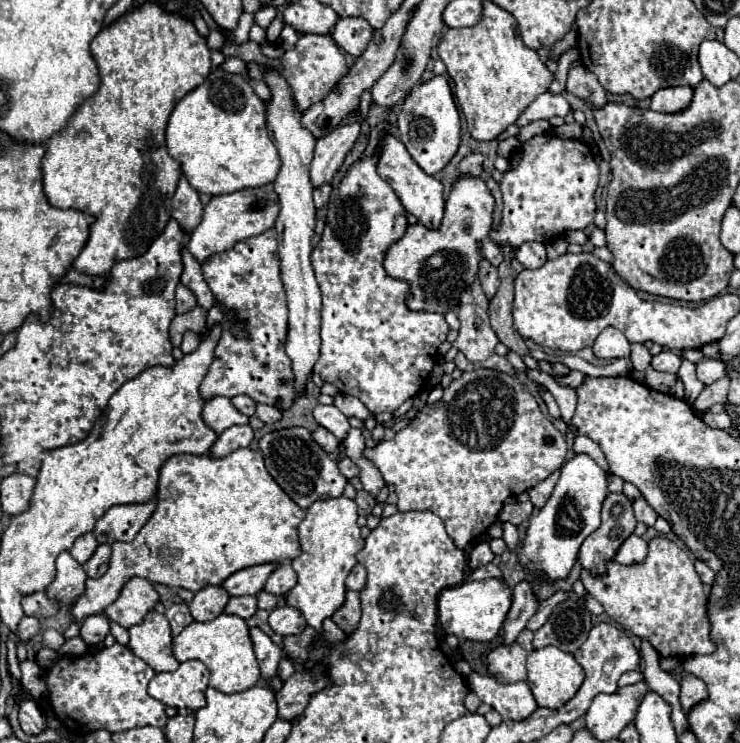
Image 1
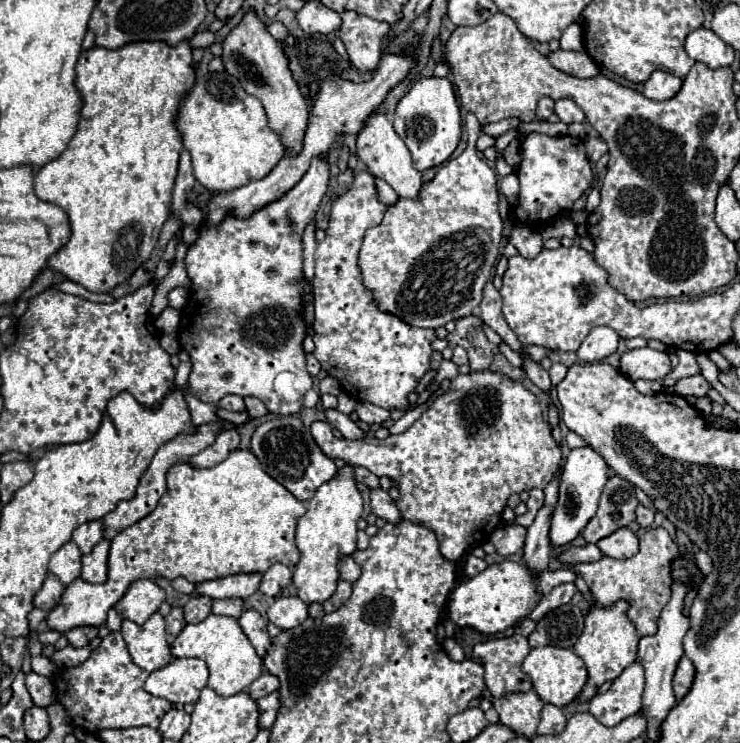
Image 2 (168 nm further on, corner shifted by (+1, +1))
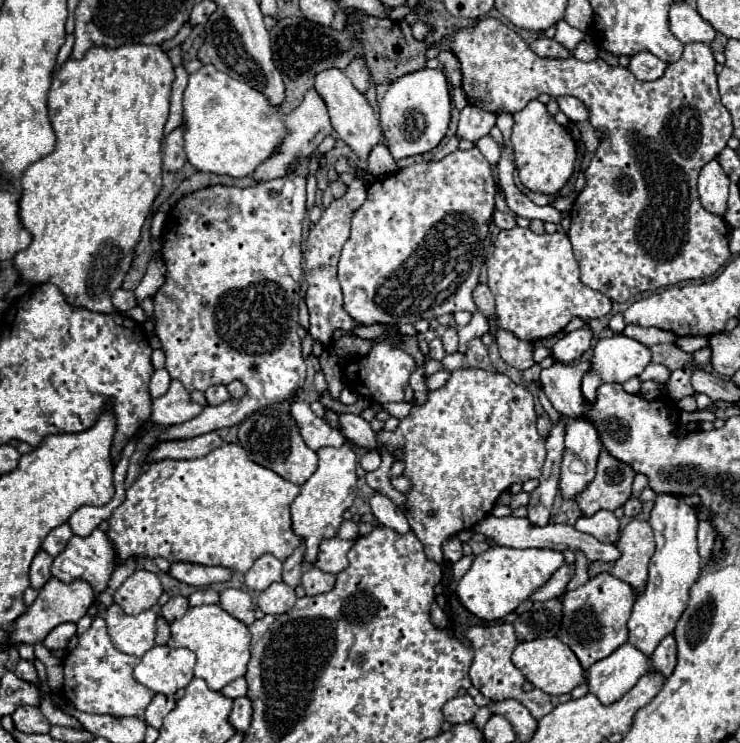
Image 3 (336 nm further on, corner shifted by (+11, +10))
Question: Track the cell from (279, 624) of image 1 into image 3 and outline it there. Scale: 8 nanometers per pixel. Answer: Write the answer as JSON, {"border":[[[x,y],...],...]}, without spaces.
{"border":[[[272,583],[258,597],[258,607],[264,613],[272,613],[272,615],[286,613],[294,603],[296,603],[296,593],[286,583]]]}

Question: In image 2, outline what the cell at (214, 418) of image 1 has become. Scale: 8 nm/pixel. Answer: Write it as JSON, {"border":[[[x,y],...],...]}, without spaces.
{"border":[[[190,390],[184,392],[184,398],[186,398],[186,402],[188,402],[188,410],[190,410],[192,422],[194,422],[196,426],[218,420],[218,416],[216,416],[216,404],[208,404],[208,402],[202,402],[202,400],[194,398]]]}

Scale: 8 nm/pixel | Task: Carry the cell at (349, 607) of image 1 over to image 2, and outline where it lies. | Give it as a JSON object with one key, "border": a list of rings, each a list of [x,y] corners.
{"border":[[[338,580],[338,586],[336,586],[336,592],[324,602],[324,612],[334,612],[338,610],[338,606],[342,606],[352,594],[352,586],[344,580]]]}

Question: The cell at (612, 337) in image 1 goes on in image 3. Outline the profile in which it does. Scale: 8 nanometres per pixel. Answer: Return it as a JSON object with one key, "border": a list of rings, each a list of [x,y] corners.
{"border":[[[584,325],[572,333],[566,333],[562,339],[558,339],[558,343],[552,347],[552,355],[558,361],[570,363],[580,359],[582,353],[590,349],[590,343],[592,343],[592,329]]]}

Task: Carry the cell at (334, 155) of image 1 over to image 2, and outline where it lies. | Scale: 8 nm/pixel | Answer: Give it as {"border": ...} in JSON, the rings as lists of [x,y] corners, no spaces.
{"border":[[[314,158],[302,180],[282,198],[256,210],[250,218],[226,216],[216,226],[202,224],[196,242],[188,246],[184,264],[192,284],[188,304],[180,310],[182,320],[178,328],[178,342],[190,356],[192,372],[188,386],[198,400],[218,402],[228,394],[256,396],[266,404],[268,412],[280,416],[296,414],[302,408],[304,394],[312,388],[302,348],[302,340],[306,338],[306,322],[302,318],[302,234],[326,194],[328,178],[328,162]]]}

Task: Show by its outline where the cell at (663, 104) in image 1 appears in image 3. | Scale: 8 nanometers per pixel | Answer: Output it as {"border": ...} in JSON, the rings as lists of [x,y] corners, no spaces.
{"border":[[[644,51],[644,53],[638,53],[630,59],[630,67],[628,67],[634,77],[638,81],[656,81],[664,75],[664,69],[666,69],[666,63],[660,61],[658,57],[654,57],[652,53]]]}

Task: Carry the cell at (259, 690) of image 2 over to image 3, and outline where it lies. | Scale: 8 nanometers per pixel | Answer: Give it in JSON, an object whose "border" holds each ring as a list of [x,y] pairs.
{"border":[[[240,677],[240,679],[232,681],[230,685],[226,685],[226,687],[222,689],[222,693],[224,693],[226,697],[230,697],[230,699],[244,697],[244,695],[248,693],[248,683],[246,683],[246,679],[244,679],[244,677]]]}

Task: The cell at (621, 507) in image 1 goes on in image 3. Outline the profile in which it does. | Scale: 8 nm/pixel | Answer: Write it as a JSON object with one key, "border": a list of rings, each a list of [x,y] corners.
{"border":[[[602,451],[594,481],[576,499],[582,515],[592,517],[592,513],[598,513],[602,509],[616,511],[618,507],[622,507],[632,493],[634,475],[636,473],[626,463]]]}

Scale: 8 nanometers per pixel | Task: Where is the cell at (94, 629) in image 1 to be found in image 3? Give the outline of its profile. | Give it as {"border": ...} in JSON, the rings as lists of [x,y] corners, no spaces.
{"border":[[[62,623],[58,627],[54,627],[48,637],[44,639],[44,645],[54,651],[54,649],[64,649],[68,645],[68,641],[76,635],[76,623]]]}

